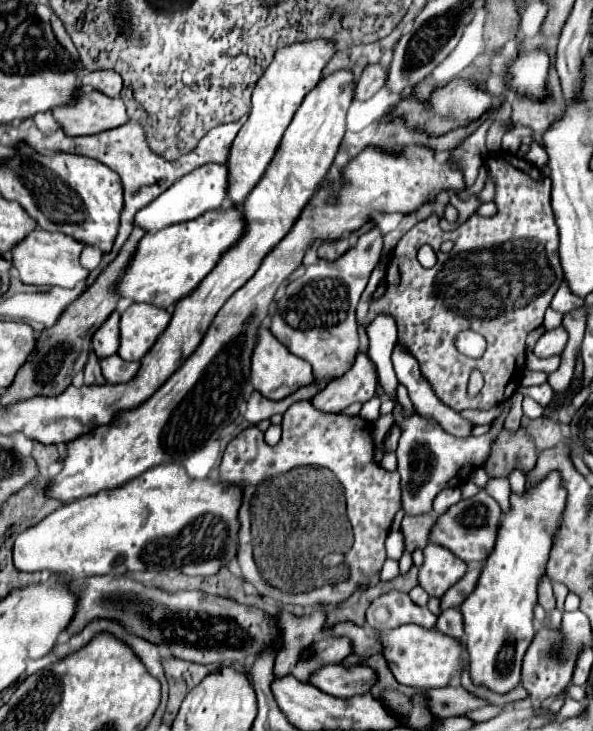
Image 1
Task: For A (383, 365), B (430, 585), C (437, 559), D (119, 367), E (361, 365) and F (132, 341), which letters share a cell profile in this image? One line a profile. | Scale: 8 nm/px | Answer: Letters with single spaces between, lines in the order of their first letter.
A
B C
D
E
F

